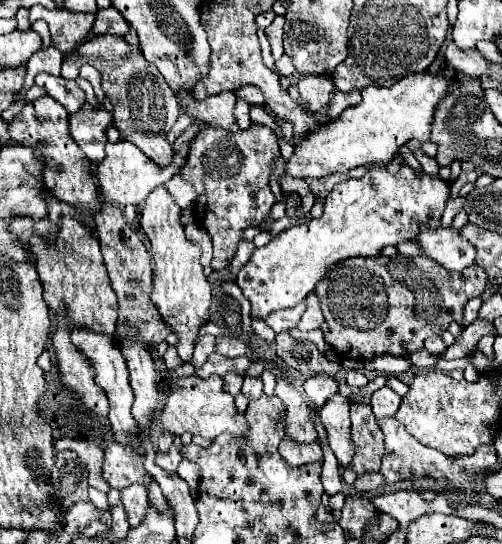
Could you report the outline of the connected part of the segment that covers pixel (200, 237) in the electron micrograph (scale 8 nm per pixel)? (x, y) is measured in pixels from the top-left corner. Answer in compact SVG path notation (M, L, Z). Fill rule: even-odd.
M186 225L186 233L188 233L188 239L190 241L196 241L196 245L200 245L202 249L202 265L210 265L210 259L212 259L212 241L208 237L208 233L204 231L202 225Z

